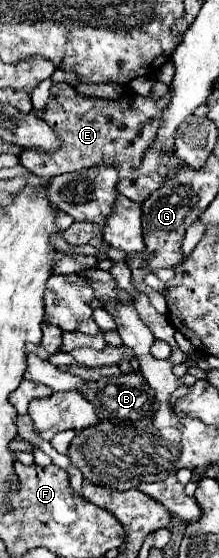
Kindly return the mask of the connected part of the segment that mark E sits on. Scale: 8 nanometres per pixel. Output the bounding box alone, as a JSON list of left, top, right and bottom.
[20,85,186,203]

